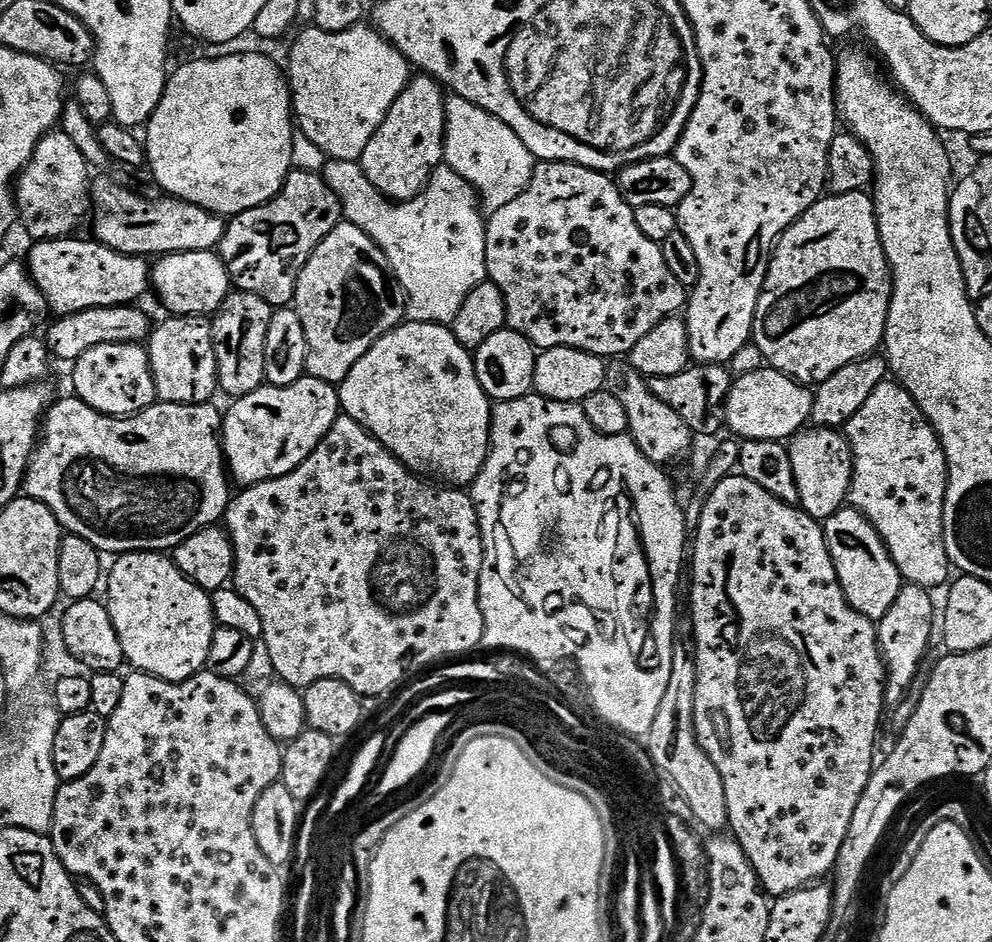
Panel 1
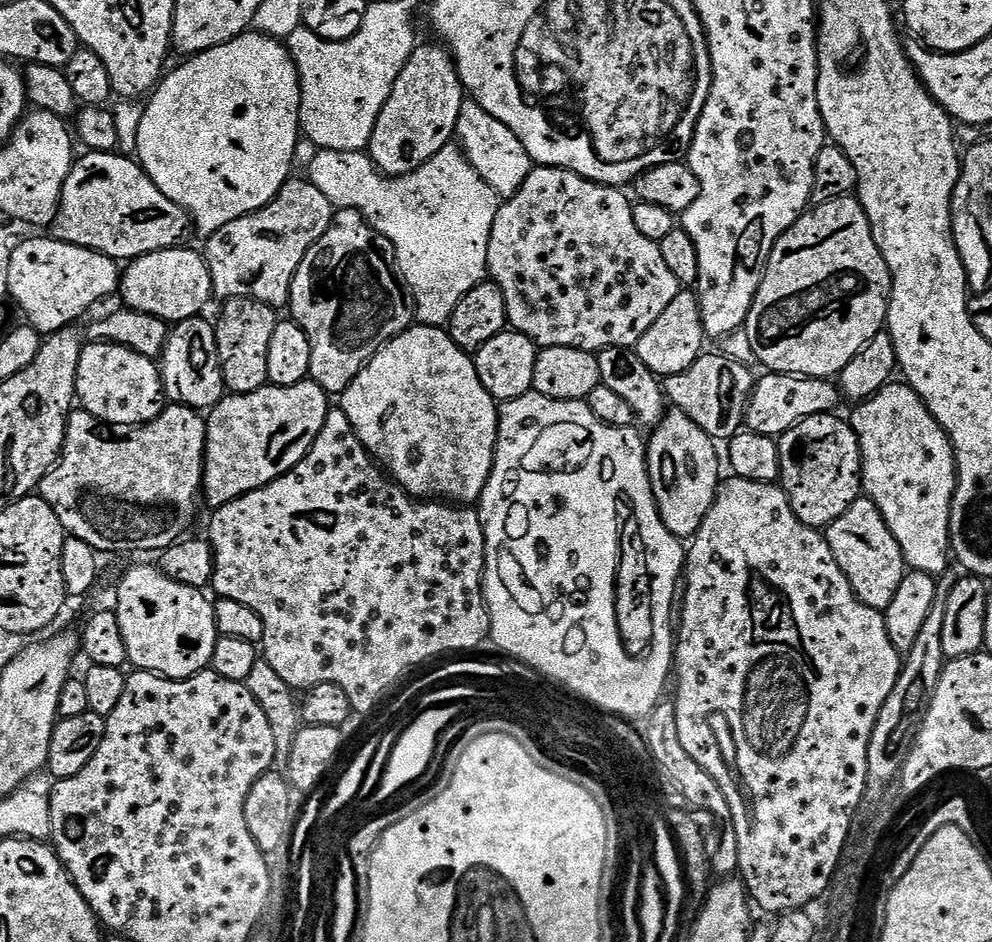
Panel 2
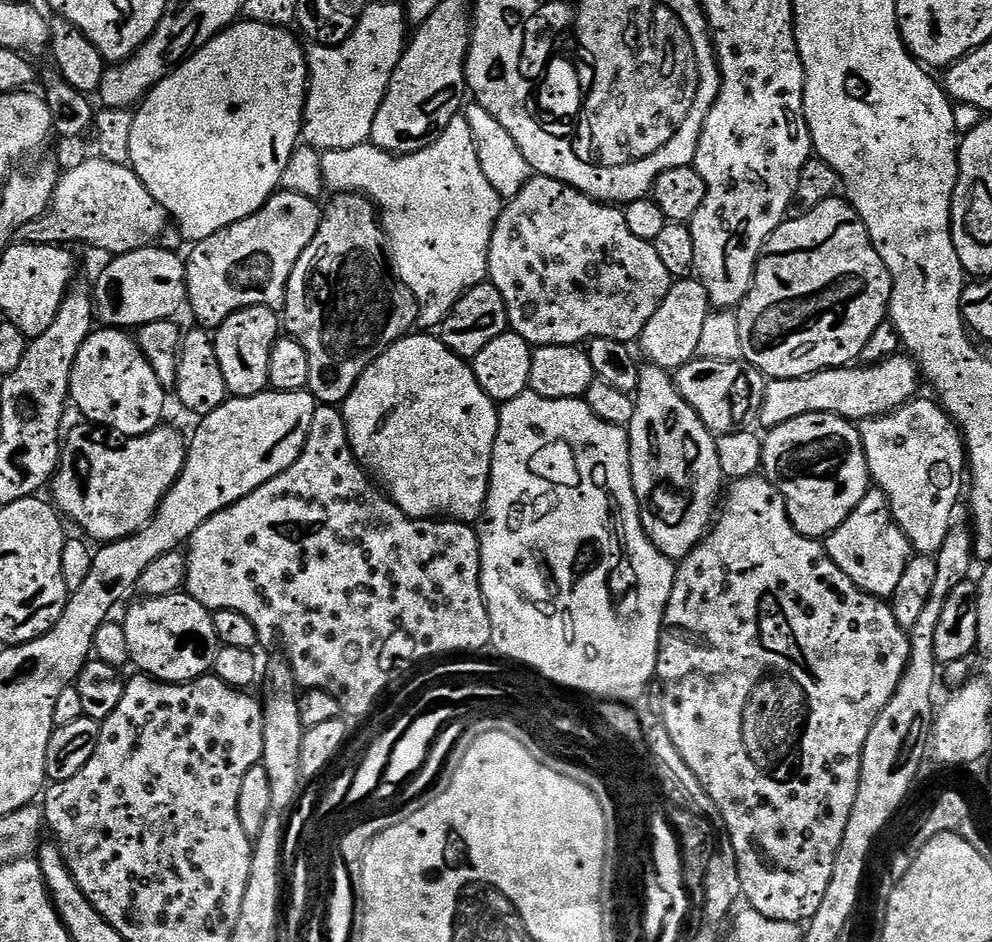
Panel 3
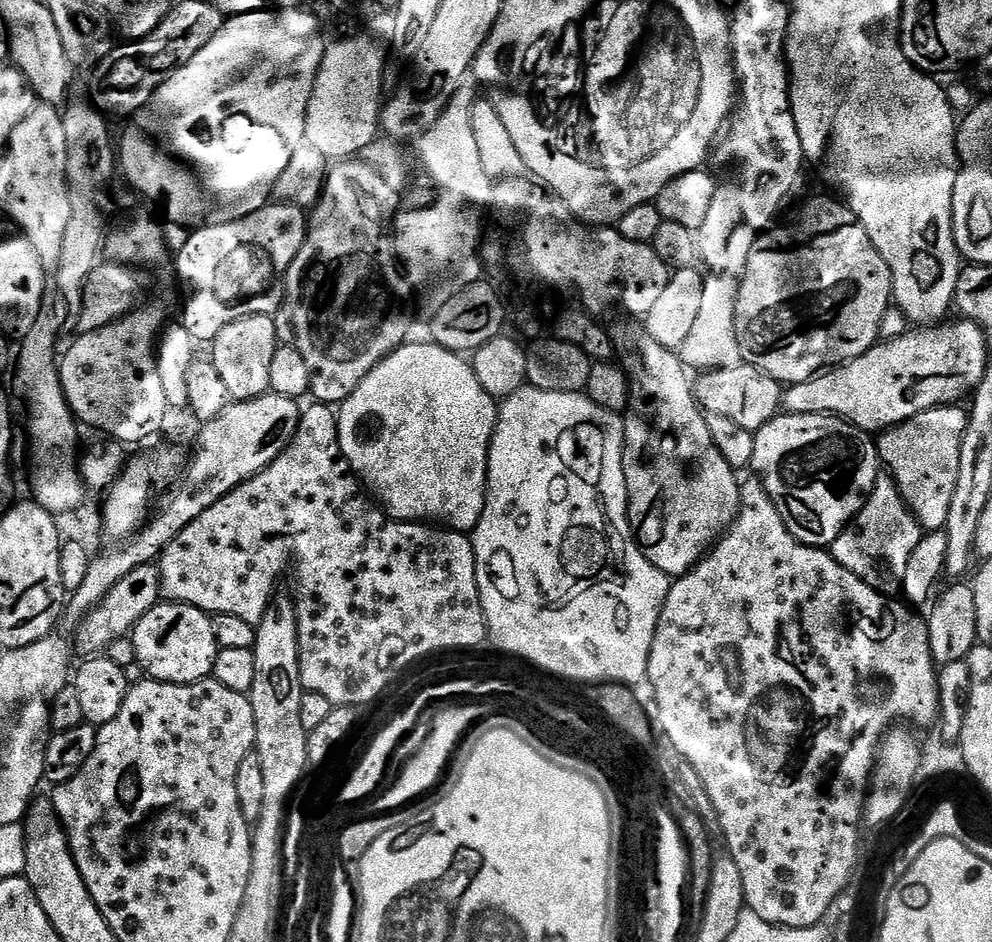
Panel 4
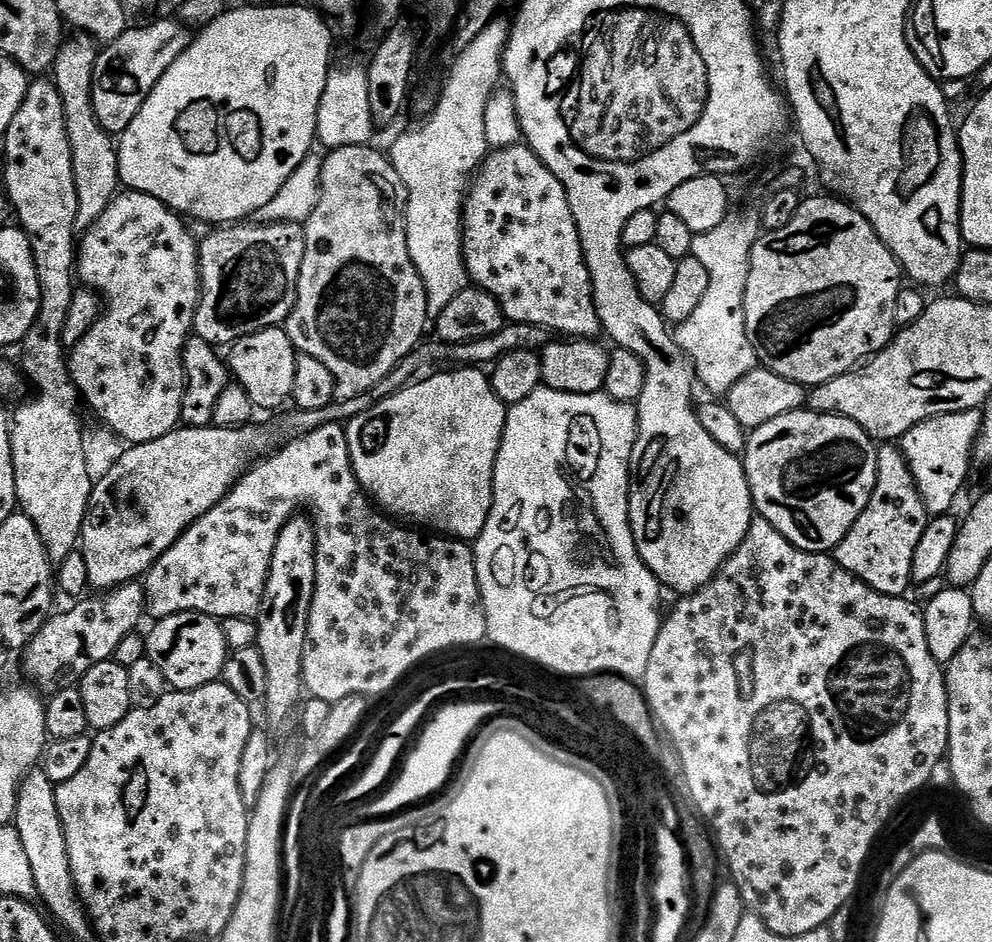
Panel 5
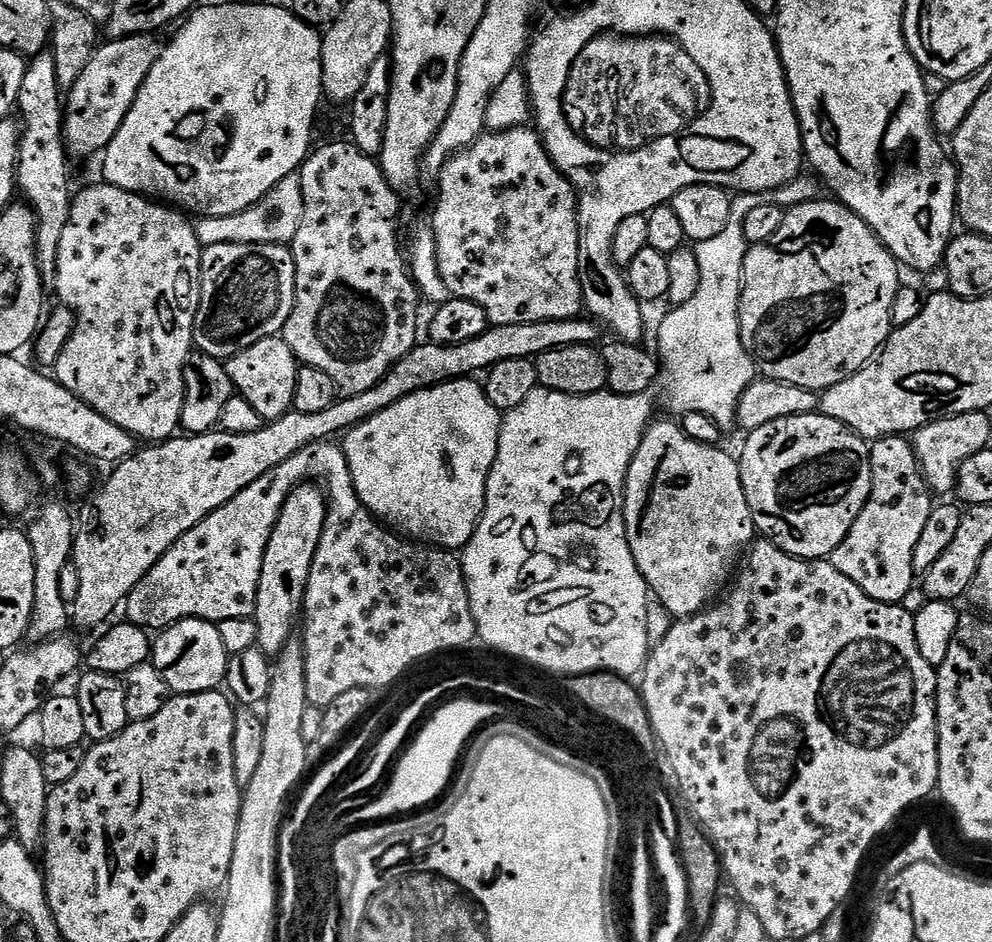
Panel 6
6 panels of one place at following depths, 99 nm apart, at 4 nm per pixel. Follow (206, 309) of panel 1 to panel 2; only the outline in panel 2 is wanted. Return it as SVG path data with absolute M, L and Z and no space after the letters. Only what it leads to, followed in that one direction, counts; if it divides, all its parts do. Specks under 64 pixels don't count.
M181 246L170 249L162 249L161 252L148 253L145 256L138 257L131 261L123 269L120 277L120 287L118 289L119 299L122 301L123 307L132 308L135 312L145 312L146 314L154 314L158 318L169 322L179 322L189 320L195 316L201 315L208 304L208 299L213 299L212 279L210 278L210 270L208 262L204 259L199 251L196 252L189 246Z

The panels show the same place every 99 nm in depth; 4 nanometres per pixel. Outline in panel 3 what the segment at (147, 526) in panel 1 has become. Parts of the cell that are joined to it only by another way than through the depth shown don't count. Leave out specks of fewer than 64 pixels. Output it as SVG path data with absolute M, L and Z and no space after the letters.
M80 422L63 441L60 467L50 484L51 499L69 521L72 519L85 532L89 541L125 540L156 519L164 496L182 474L188 450L186 436L176 428L161 426L141 436L122 436Z

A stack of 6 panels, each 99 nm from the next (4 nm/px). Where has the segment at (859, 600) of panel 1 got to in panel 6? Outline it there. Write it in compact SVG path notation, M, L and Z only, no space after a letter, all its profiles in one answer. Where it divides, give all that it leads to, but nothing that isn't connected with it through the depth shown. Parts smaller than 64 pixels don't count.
M907 435L884 436L871 441L870 447L870 498L858 518L854 518L854 526L850 526L846 538L832 551L830 563L870 594L870 598L883 604L900 604L907 598L912 579L917 575L914 546L918 546L926 518L932 513L933 489L920 468L915 443Z

